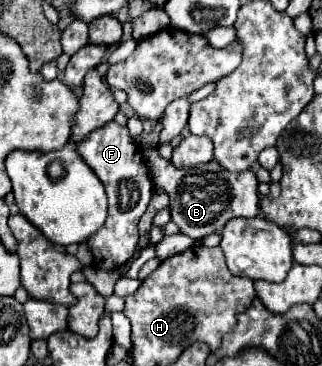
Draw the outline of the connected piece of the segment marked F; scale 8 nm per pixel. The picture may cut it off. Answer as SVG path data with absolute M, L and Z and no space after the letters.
M108 122L106 126L94 130L86 140L74 146L82 154L86 164L102 180L108 194L108 218L104 226L88 240L90 250L94 254L94 264L102 270L116 270L134 256L138 244L138 220L148 208L154 182L146 172L142 150L132 142L128 128L118 126L116 122Z

